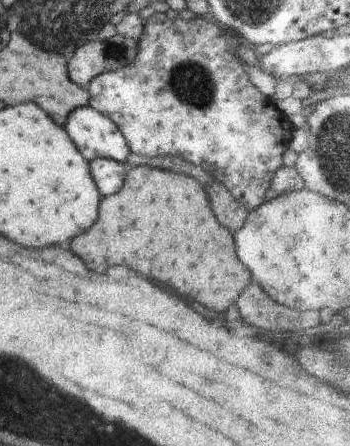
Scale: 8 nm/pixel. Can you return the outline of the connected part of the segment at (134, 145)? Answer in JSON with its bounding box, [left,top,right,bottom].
[88,16,295,211]

